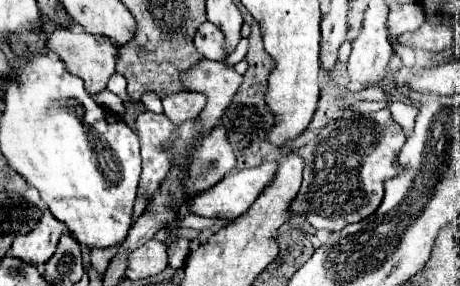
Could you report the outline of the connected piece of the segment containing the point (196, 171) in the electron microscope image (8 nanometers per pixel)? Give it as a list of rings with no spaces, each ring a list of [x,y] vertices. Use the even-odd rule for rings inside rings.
[[[143,111],[135,119],[135,131],[137,131],[139,143],[141,143],[141,157],[143,157],[143,171],[141,171],[141,181],[139,181],[137,193],[147,199],[147,205],[151,203],[153,195],[161,189],[161,183],[167,179],[167,175],[175,163],[183,169],[183,187],[187,193],[185,193],[185,199],[181,205],[185,209],[187,209],[187,203],[195,195],[217,185],[237,165],[237,157],[229,143],[223,121],[219,121],[211,131],[205,131],[199,117],[187,119],[179,127],[175,127],[167,119],[165,113],[155,115],[151,111]]]

